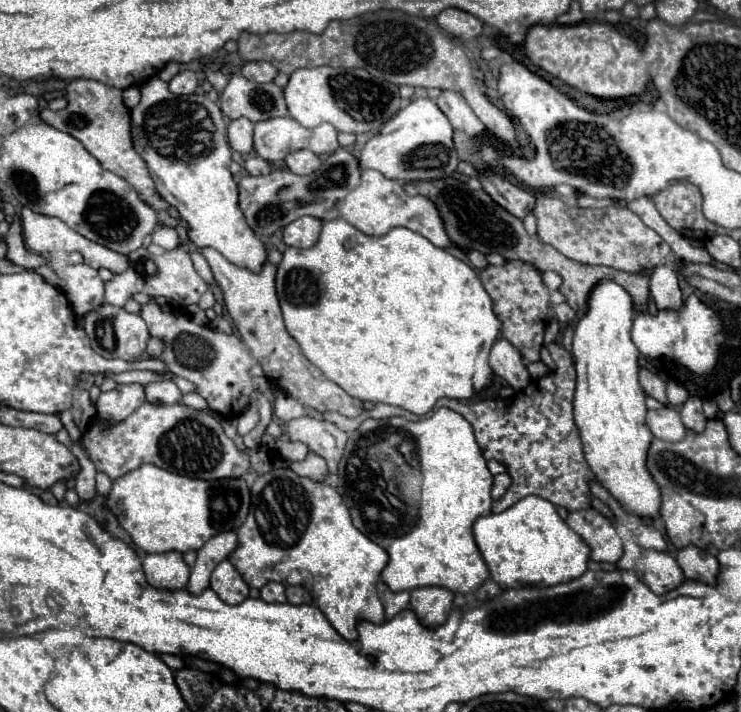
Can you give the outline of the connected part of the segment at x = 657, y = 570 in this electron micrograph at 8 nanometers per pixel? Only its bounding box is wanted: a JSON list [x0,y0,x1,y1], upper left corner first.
[639,550,685,596]

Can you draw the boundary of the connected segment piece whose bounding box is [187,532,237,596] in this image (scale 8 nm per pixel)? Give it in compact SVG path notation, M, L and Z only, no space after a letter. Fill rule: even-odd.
M223 532L219 536L213 536L197 552L197 562L191 568L191 578L189 578L189 584L187 584L187 592L191 592L193 596L199 596L203 590L207 590L209 588L211 572L235 548L237 548L237 534L235 532Z

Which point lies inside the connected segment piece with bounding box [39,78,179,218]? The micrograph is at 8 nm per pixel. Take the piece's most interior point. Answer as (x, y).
(96, 116)

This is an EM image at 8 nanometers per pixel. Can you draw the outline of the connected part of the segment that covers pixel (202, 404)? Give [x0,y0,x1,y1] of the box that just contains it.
[183,392,207,410]

